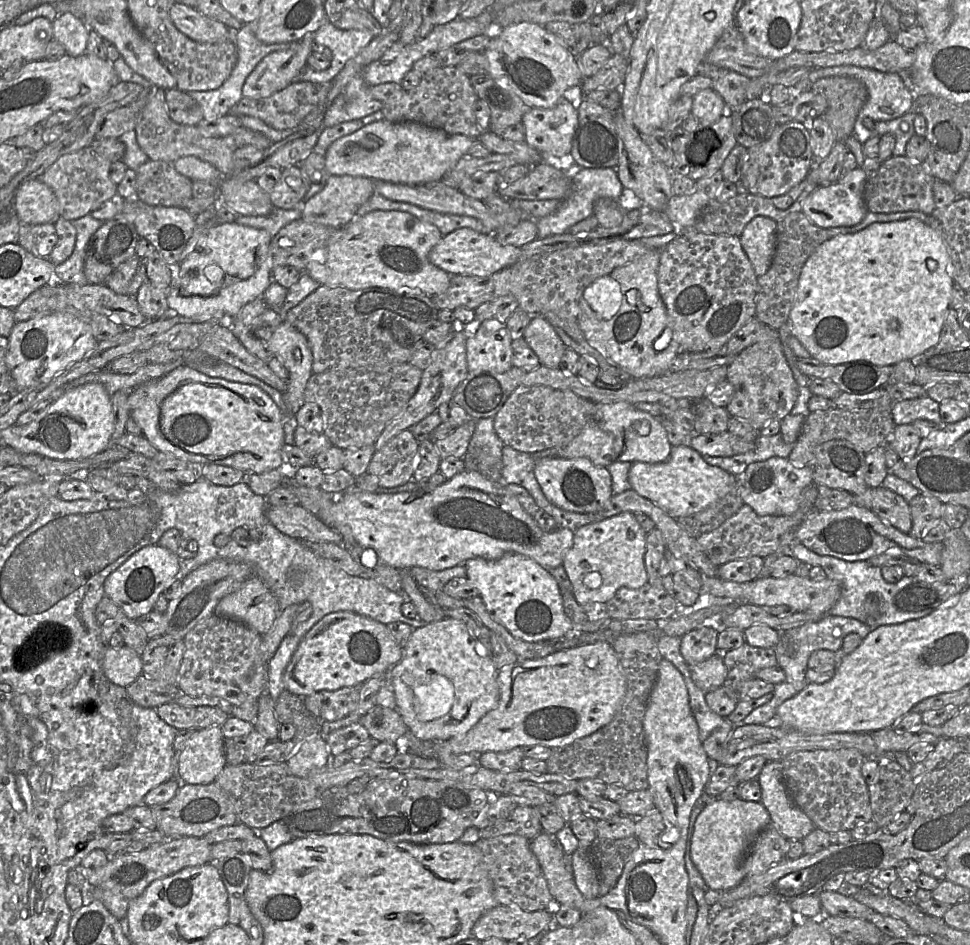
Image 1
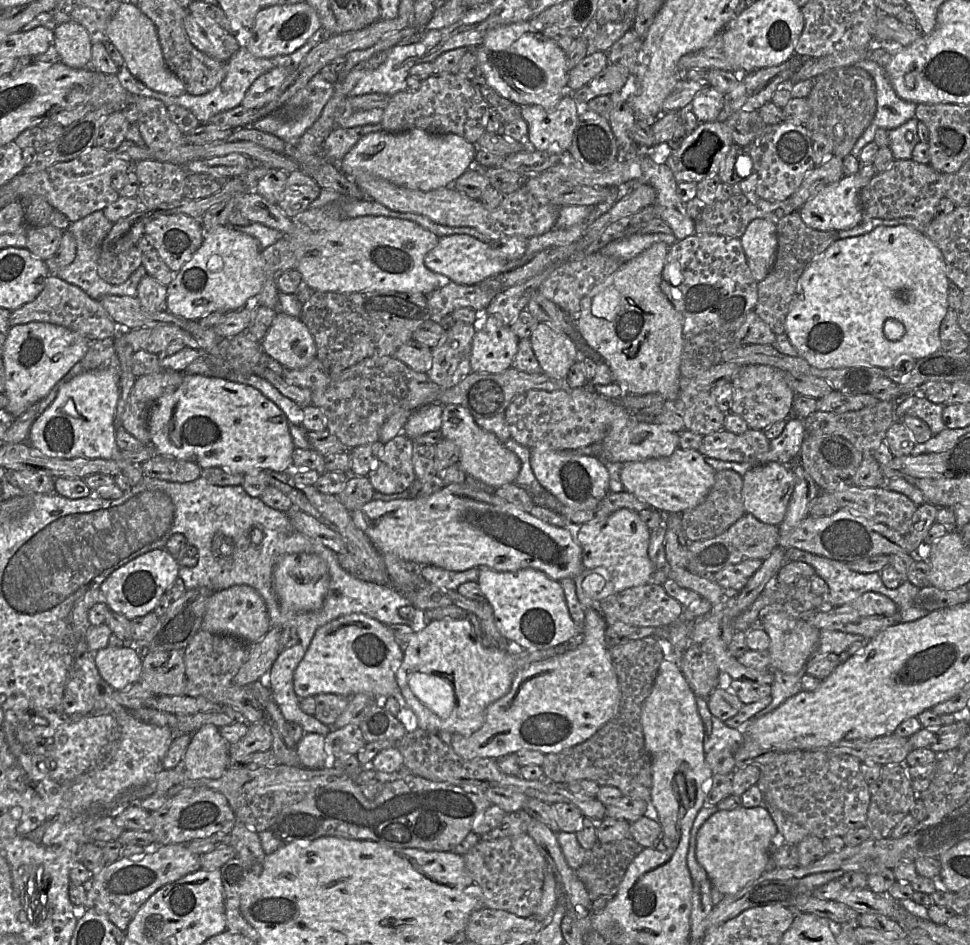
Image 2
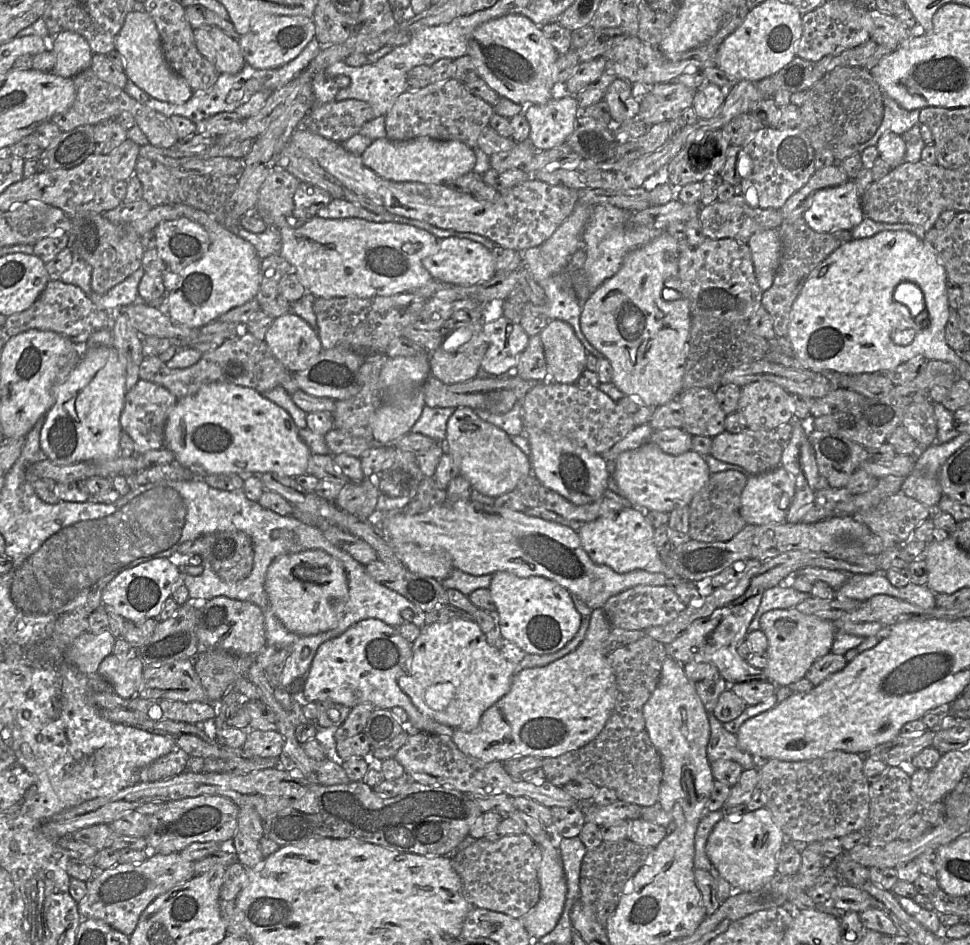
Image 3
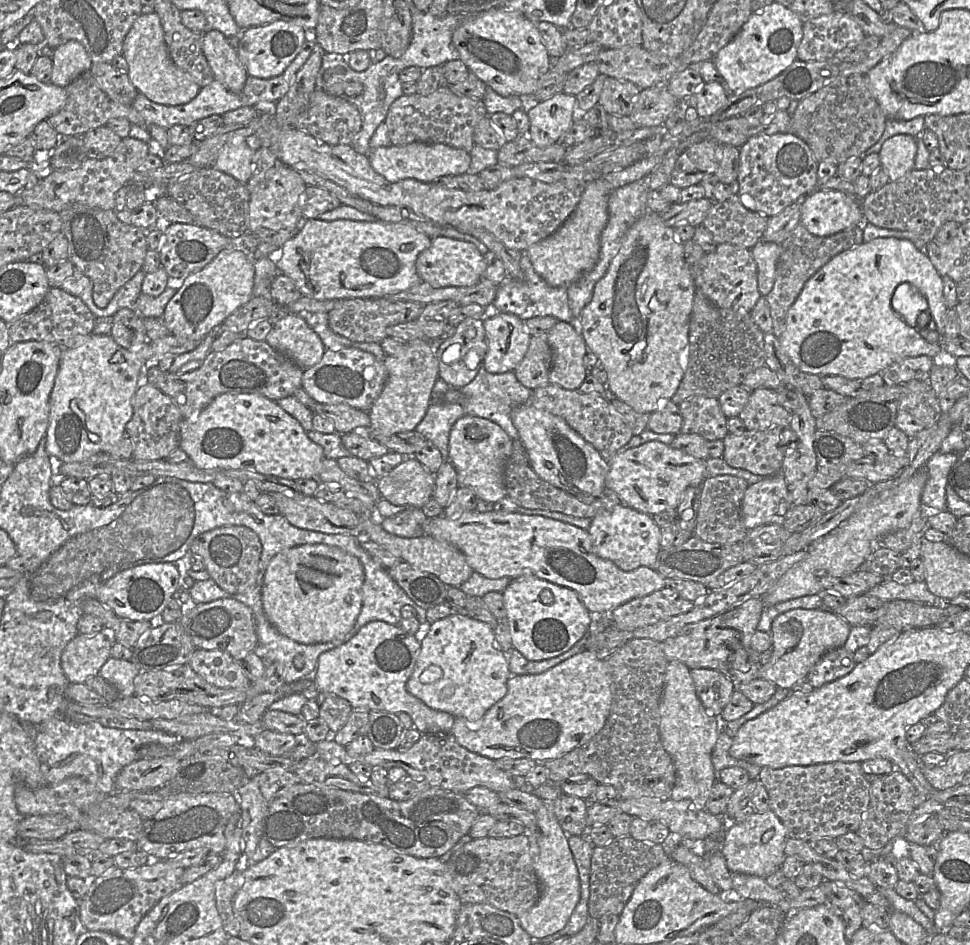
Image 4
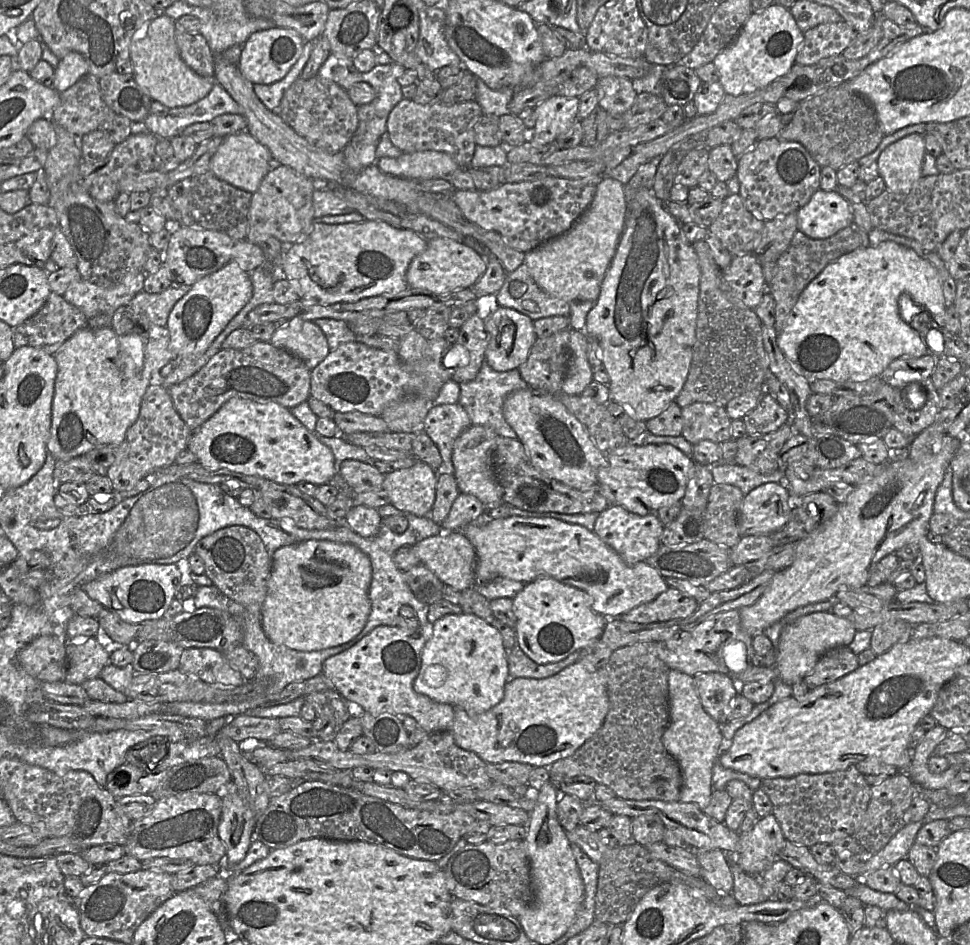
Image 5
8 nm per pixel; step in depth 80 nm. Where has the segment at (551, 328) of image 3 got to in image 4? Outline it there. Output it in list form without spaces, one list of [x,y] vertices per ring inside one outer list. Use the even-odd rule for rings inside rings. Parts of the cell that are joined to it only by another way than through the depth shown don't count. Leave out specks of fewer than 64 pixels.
[[[558,321],[546,335],[552,353],[550,383],[568,390],[579,390],[589,373],[585,365],[588,348],[582,334],[570,324]]]

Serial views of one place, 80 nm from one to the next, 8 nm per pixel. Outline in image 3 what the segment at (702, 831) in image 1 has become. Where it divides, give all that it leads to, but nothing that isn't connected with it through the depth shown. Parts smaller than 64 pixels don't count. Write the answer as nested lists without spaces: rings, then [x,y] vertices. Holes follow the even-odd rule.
[[[763,807],[739,817],[726,815],[711,831],[705,850],[714,869],[733,887],[731,895],[736,895],[762,887],[778,873],[777,855],[784,837],[771,812]]]

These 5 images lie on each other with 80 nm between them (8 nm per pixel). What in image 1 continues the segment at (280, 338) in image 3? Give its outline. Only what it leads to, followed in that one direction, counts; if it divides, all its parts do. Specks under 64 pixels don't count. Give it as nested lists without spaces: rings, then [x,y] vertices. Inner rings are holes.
[[[283,320],[265,344],[267,351],[277,357],[289,372],[287,387],[282,394],[288,413],[295,417],[304,403],[305,387],[313,374],[313,355],[308,340]]]

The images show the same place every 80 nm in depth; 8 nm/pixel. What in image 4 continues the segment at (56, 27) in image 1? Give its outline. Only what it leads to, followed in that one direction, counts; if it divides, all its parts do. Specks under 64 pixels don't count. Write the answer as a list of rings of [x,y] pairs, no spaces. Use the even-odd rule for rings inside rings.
[[[69,40],[56,47],[52,61],[51,83],[63,88],[84,72],[90,71],[92,65],[84,46],[76,40]]]

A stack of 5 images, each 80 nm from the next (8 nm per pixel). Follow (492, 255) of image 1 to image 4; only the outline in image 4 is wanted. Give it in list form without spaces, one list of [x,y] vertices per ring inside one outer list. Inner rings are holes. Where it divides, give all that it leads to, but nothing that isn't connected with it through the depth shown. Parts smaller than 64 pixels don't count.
[[[438,236],[433,238],[431,245],[419,254],[415,266],[420,279],[433,287],[469,287],[476,285],[483,278],[486,261],[474,244]]]

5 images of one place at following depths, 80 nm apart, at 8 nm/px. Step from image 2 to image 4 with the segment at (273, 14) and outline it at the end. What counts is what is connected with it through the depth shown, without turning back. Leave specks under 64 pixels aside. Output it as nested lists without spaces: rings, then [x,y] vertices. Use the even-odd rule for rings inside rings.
[[[278,20],[261,26],[252,26],[244,29],[239,35],[238,56],[249,76],[270,79],[281,75],[300,53],[304,43],[307,40],[315,40],[316,32],[306,31],[302,26],[297,24]]]

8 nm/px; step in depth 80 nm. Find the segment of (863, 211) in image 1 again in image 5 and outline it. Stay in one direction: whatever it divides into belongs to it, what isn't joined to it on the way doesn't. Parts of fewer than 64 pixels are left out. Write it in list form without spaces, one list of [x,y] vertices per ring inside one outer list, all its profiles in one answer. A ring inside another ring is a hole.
[[[817,190],[797,212],[798,230],[812,239],[826,239],[854,223],[849,202],[837,190]]]

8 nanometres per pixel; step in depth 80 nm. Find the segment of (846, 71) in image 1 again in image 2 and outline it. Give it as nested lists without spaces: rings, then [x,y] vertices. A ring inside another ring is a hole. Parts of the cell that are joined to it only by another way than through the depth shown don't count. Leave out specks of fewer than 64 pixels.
[[[869,59],[853,66],[867,71],[875,82],[877,109],[871,124],[876,125],[876,130],[898,128],[914,117],[917,104],[903,100],[896,94],[885,68]]]

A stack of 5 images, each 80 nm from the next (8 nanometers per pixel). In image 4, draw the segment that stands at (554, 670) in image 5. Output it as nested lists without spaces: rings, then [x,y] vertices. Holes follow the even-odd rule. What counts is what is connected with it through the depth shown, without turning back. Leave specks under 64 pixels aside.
[[[588,633],[565,653],[557,657],[541,661],[530,661],[526,659],[519,651],[512,648],[509,652],[505,652],[508,657],[510,673],[511,675],[535,675],[544,673],[575,654],[584,651],[587,641]]]

